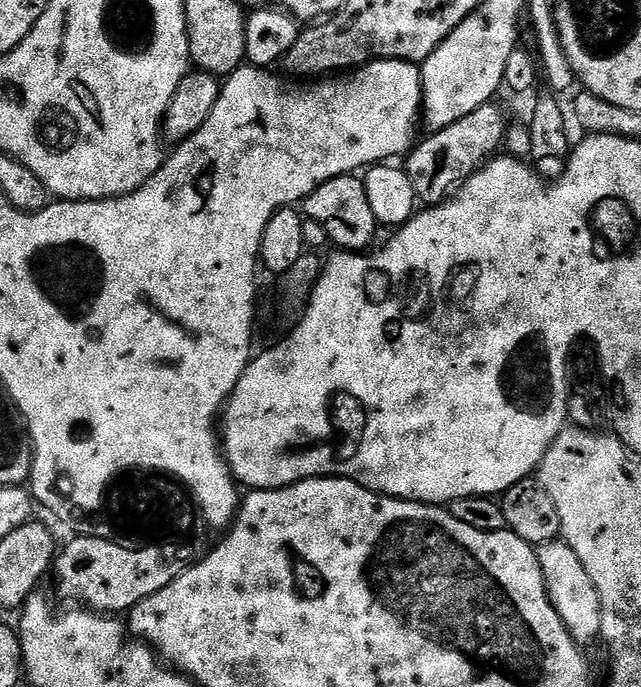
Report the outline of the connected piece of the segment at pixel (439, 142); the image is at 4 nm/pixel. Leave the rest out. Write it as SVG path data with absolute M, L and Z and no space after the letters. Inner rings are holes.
M489 102L478 106L445 129L426 135L428 137L424 141L421 139L407 153L406 171L416 191L417 201L431 206L449 199L450 193L481 167L497 151L496 147L500 148L505 143L506 121L494 105Z

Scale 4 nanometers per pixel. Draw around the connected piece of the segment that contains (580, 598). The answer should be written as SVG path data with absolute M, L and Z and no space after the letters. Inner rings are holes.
M557 538L548 544L539 545L538 555L548 597L554 610L558 610L569 634L577 642L597 639L600 636L600 623L602 622L598 590L594 582L590 582L590 574L586 574L586 566L582 566L578 554L574 554L574 550L570 550L570 546L565 544L563 539Z

